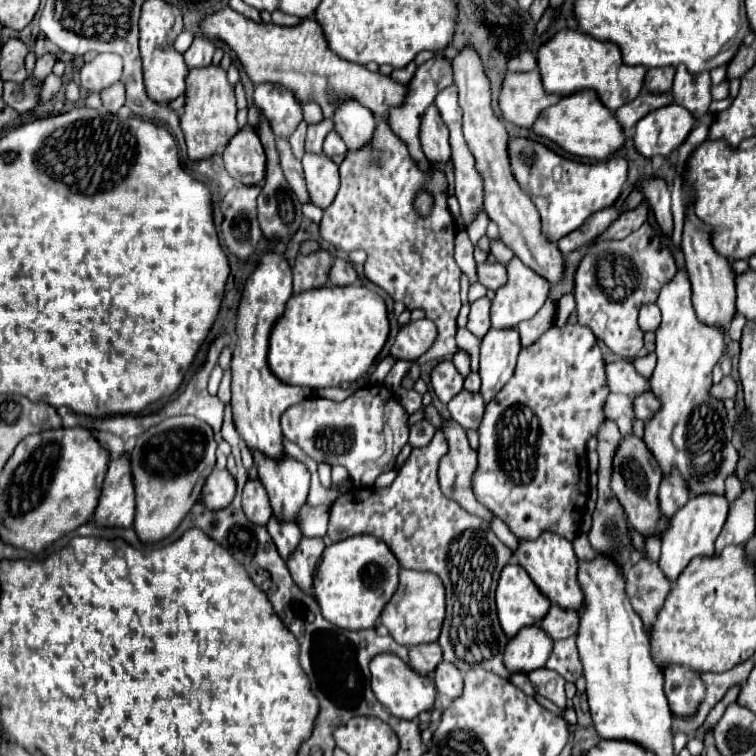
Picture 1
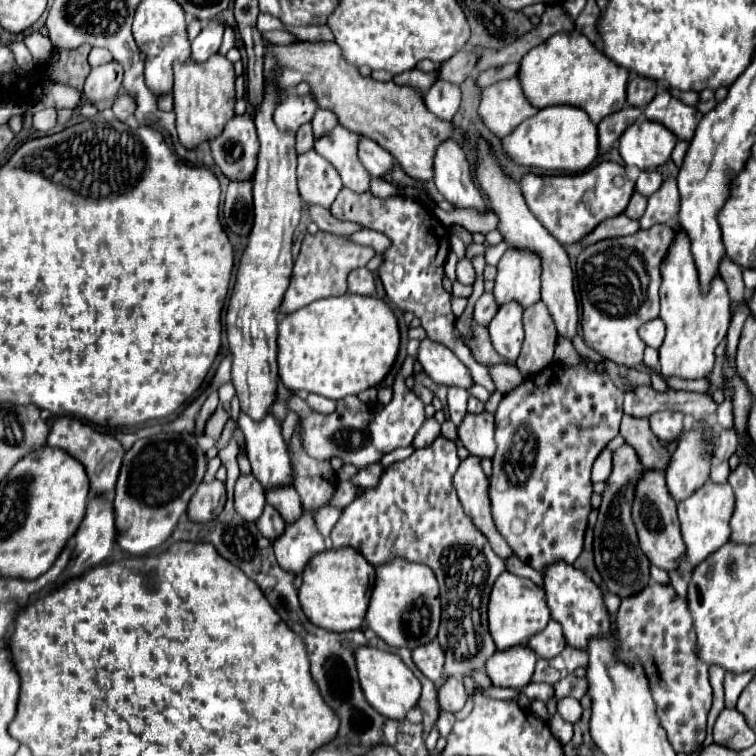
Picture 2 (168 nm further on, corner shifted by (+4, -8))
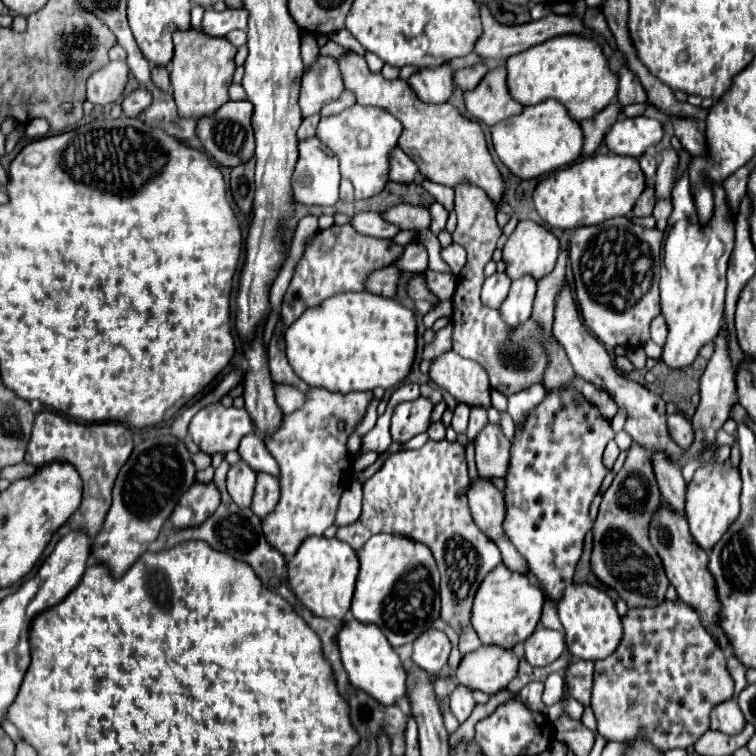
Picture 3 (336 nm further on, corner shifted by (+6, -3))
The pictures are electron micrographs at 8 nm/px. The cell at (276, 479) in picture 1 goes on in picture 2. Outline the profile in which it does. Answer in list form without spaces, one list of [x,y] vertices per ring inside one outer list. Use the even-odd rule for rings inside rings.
[[[240,412],[238,426],[246,438],[246,450],[248,450],[248,458],[252,464],[252,472],[262,482],[264,490],[268,490],[272,486],[292,486],[288,448],[282,438],[282,420],[278,420],[272,412],[268,412],[260,422],[254,422],[248,414]]]

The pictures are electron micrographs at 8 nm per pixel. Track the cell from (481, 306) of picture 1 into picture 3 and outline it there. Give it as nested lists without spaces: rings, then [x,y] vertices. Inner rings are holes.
[[[494,273],[492,277],[488,277],[482,285],[482,293],[480,293],[480,299],[484,301],[484,305],[496,309],[504,297],[508,295],[508,289],[510,289],[510,279],[506,273]]]

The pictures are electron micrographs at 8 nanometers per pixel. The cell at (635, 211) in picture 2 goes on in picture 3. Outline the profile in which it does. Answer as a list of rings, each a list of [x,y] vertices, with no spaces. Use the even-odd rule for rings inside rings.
[[[648,183],[646,189],[644,189],[644,193],[642,193],[642,197],[636,201],[636,205],[634,205],[634,209],[632,209],[632,215],[634,215],[634,217],[652,215],[654,203],[656,203],[656,199],[654,199],[654,187]]]

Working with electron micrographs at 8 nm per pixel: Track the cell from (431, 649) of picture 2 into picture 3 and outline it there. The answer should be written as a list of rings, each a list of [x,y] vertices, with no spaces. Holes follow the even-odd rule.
[[[428,629],[414,641],[412,661],[428,675],[438,675],[444,663],[448,663],[450,649],[452,649],[452,643],[444,631]]]

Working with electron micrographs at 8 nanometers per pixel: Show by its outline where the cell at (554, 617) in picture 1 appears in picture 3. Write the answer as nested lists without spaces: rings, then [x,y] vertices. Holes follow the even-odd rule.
[[[538,627],[536,633],[532,633],[528,641],[524,641],[524,649],[528,663],[534,667],[542,667],[560,657],[560,653],[564,651],[564,637],[560,631]]]

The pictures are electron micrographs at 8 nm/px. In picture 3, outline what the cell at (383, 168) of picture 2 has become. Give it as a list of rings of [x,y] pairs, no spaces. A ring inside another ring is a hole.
[[[392,149],[392,159],[390,159],[390,181],[398,183],[410,183],[416,177],[416,165],[414,161],[402,151],[402,149]]]

